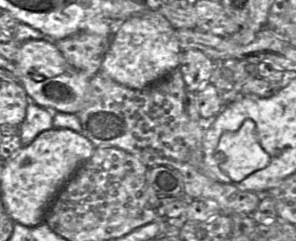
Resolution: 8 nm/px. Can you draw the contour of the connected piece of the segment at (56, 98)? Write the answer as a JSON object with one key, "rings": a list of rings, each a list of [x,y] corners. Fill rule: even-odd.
{"rings":[[[28,39],[19,44],[16,68],[20,83],[30,100],[53,112],[76,114],[83,106],[91,77],[74,68],[57,48],[54,40]]]}

